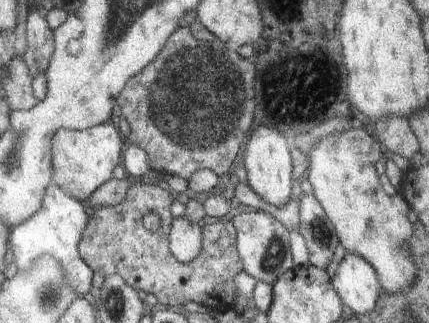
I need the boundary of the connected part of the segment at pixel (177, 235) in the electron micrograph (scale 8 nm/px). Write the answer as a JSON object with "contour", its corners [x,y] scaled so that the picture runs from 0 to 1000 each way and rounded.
{"contour":[[[434,672],[403,675],[392,724],[394,774],[406,799],[436,820],[469,786],[471,706]]]}

